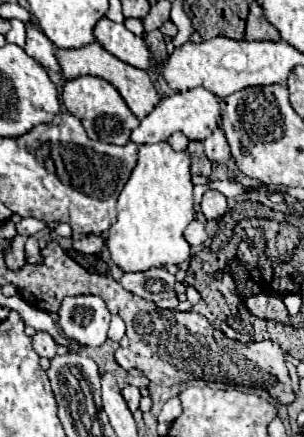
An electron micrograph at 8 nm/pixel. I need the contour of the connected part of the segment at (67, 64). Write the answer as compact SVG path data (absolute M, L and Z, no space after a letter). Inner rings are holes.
M96 41L80 47L80 49L56 49L54 57L58 59L58 63L62 67L60 75L62 75L64 81L72 81L72 79L78 79L78 77L84 77L84 75L94 75L94 77L106 79L110 85L116 87L116 91L122 95L122 99L126 101L126 105L132 109L132 113L138 119L144 119L156 107L156 103L160 101L160 97L158 97L158 93L156 93L156 89L154 89L154 85L152 85L152 81L150 81L150 77L144 69L132 67L132 65L116 59Z

